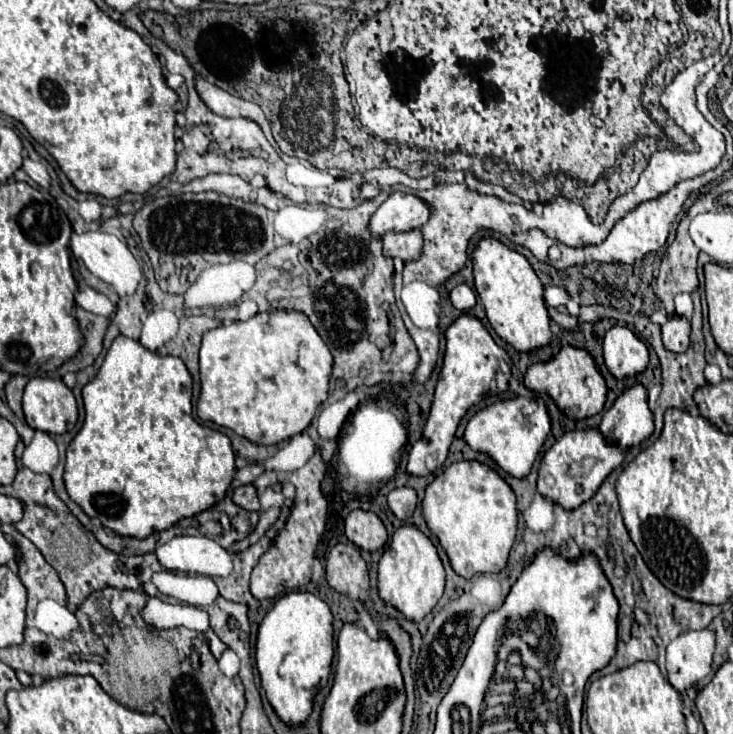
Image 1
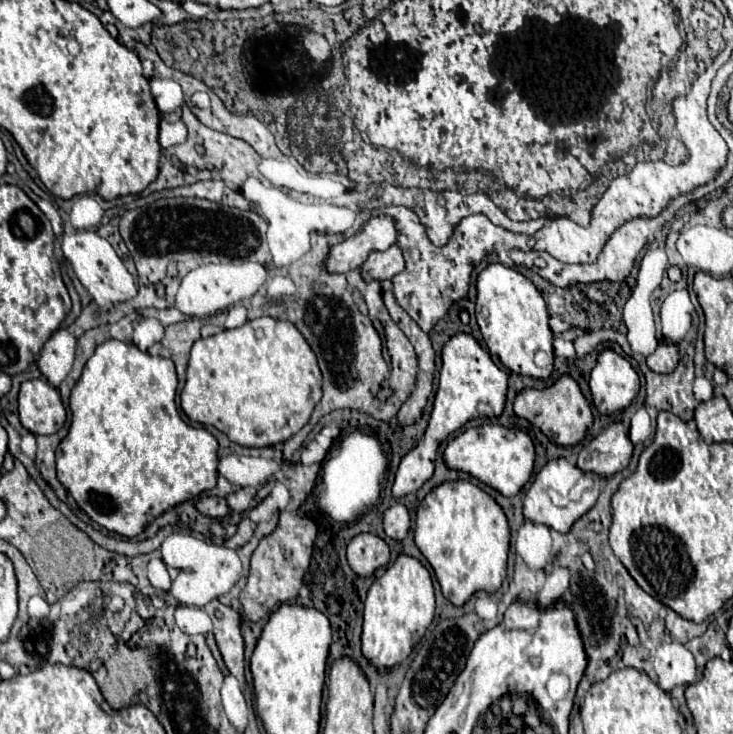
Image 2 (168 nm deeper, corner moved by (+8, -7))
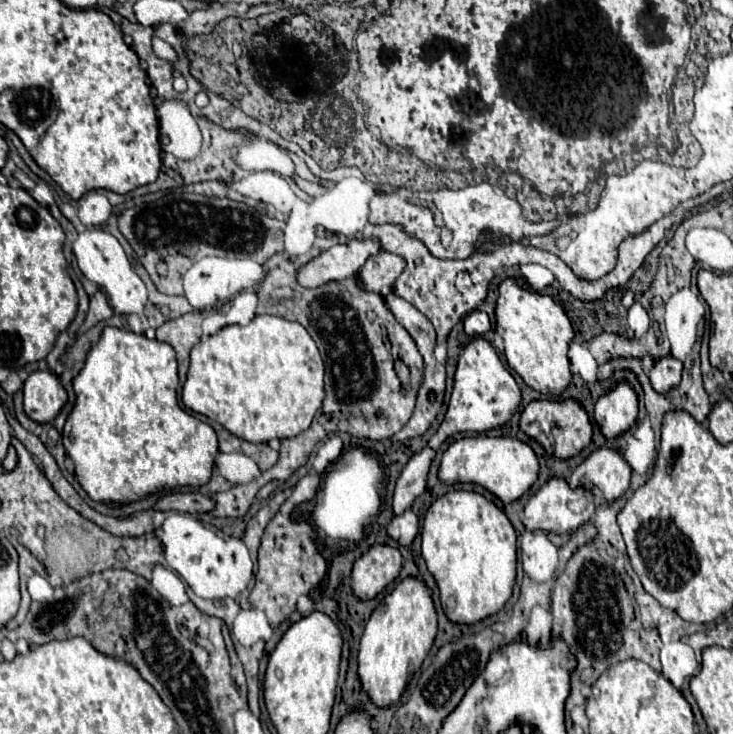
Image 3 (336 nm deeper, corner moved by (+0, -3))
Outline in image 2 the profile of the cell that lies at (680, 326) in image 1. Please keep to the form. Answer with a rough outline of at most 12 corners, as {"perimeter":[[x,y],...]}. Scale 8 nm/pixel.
{"perimeter":[[661,341],[647,357],[655,373],[671,373],[677,367],[677,345]]}

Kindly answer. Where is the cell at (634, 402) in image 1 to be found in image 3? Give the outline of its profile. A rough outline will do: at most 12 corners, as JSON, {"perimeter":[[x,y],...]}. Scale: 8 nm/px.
{"perimeter":[[615,449],[593,451],[569,477],[601,503],[629,489]]}

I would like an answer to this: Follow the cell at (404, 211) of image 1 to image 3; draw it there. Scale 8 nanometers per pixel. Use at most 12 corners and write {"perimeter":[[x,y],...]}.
{"perimeter":[[375,239],[333,245],[297,271],[301,287],[357,275],[381,253]]}

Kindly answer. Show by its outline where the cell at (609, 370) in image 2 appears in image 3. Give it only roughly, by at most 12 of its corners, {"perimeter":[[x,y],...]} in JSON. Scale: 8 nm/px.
{"perimeter":[[621,383],[595,403],[595,421],[617,439],[637,421],[637,395]]}

